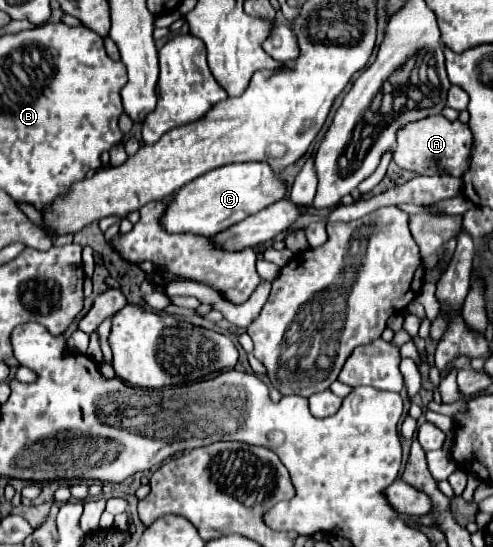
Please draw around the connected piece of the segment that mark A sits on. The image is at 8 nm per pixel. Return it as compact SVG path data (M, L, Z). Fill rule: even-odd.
M442 114L428 116L416 122L404 124L398 134L398 146L392 160L410 172L416 174L432 174L432 172L446 172L450 176L460 178L466 170L466 156L470 156L470 128L460 120L450 122Z

